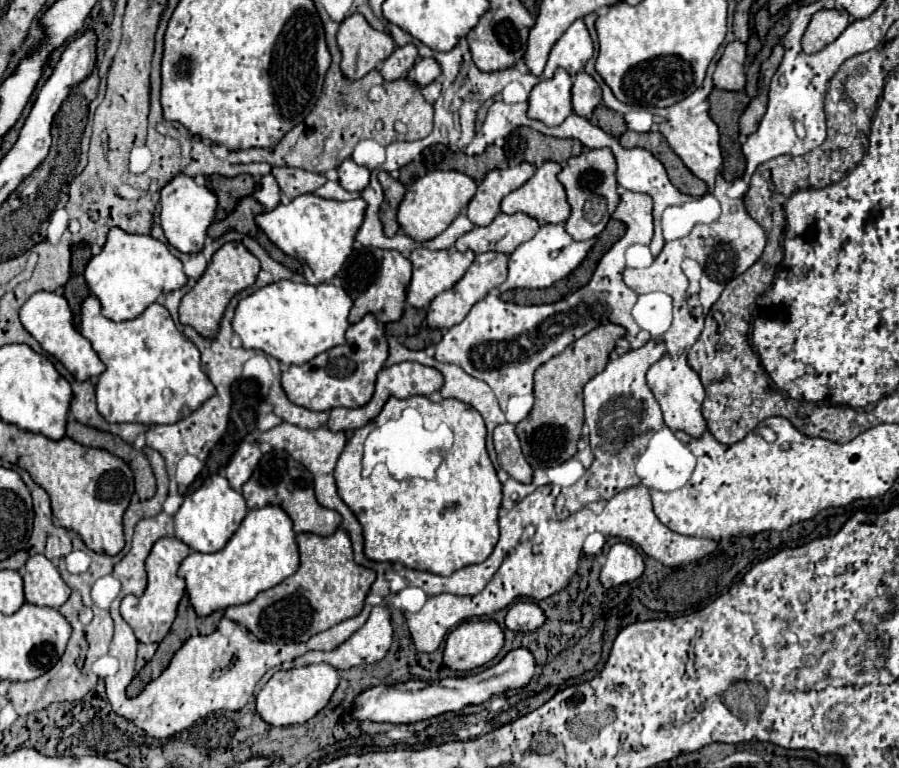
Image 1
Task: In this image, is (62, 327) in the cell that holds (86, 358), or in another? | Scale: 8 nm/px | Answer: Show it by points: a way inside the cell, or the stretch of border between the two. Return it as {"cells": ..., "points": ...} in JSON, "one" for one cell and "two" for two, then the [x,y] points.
{"cells":"one","points":[[79,356]]}

